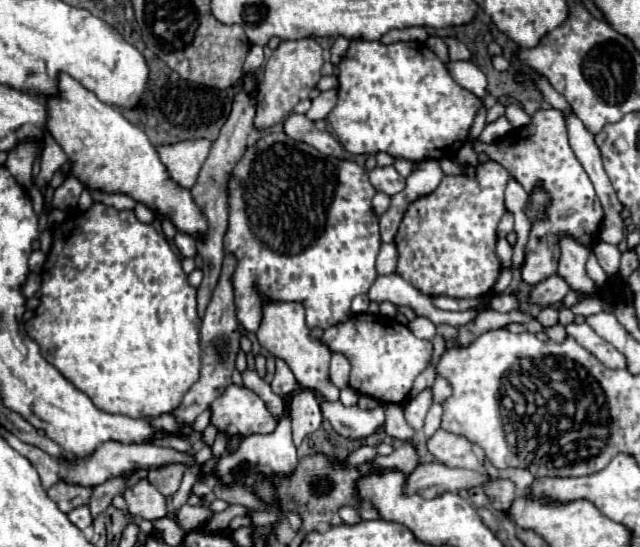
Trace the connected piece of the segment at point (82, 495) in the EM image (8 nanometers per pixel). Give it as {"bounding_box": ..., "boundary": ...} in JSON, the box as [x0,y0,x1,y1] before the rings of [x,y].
{"bounding_box":[47,480,91,512],"boundary":[[[59,480],[55,486],[51,486],[51,488],[47,490],[47,496],[57,504],[57,508],[59,508],[61,512],[71,512],[73,508],[83,506],[83,504],[89,502],[91,488],[73,486],[73,484],[67,484],[67,482]]]}

